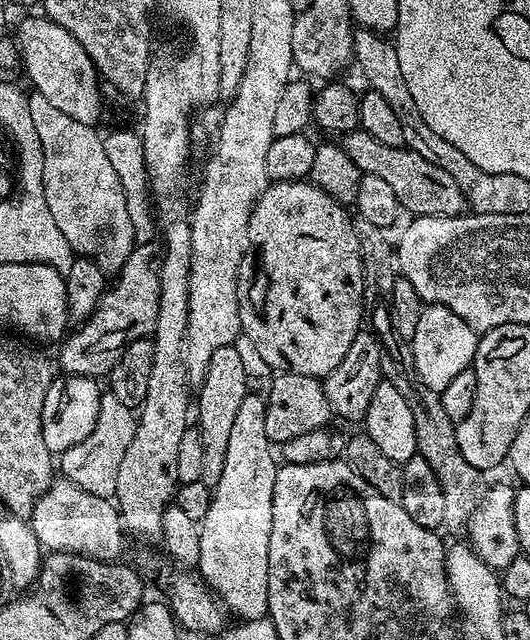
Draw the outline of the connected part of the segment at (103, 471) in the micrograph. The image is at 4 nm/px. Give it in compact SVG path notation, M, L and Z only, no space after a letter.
M106 392L99 403L99 417L95 419L95 429L91 435L87 435L83 443L75 443L75 447L60 454L60 476L91 495L112 498L117 491L119 463L123 463L123 455L127 455L127 447L131 447L136 430L134 410L127 403L119 403L113 393Z

